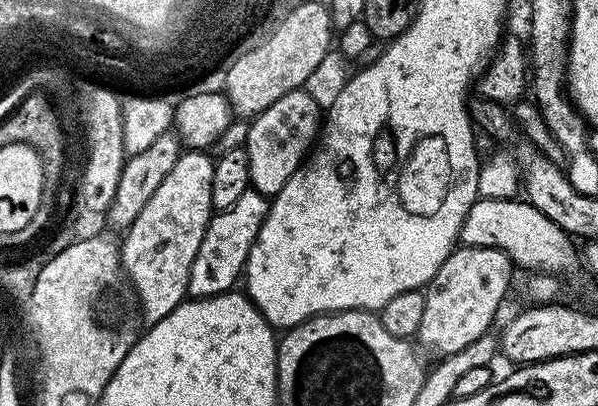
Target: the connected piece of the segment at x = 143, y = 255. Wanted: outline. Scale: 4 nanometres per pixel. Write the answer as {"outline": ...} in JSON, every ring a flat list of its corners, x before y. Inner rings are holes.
{"outline":[[184,149,179,155,177,164,169,171,169,176,161,180,157,192,149,196,149,204,137,212,137,220,126,227,124,238,121,238,119,260,123,263,124,275,139,300,141,318,144,323,160,322,173,308,177,308,188,297,189,268,193,268,193,256,197,256,197,248,201,248,201,240,205,240,205,228,211,222,211,193,213,192,213,168,215,158,202,150]]}

